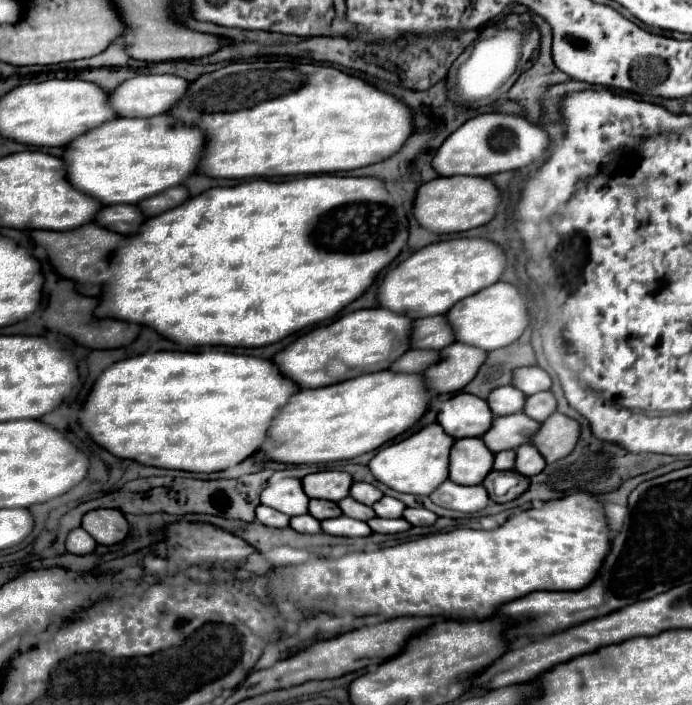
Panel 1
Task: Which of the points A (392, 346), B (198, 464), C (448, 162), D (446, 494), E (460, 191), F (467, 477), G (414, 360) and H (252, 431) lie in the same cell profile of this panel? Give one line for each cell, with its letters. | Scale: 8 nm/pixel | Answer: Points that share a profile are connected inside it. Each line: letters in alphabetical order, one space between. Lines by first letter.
A
B H
C
D
E
F
G

